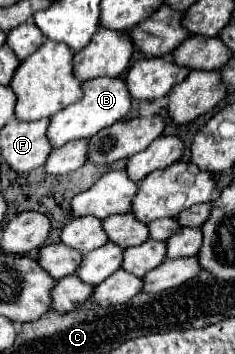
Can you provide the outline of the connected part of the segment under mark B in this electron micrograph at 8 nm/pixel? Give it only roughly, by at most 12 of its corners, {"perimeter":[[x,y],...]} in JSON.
{"perimeter":[[120,78],[82,82],[82,100],[50,118],[48,142],[92,138],[126,118]]}

